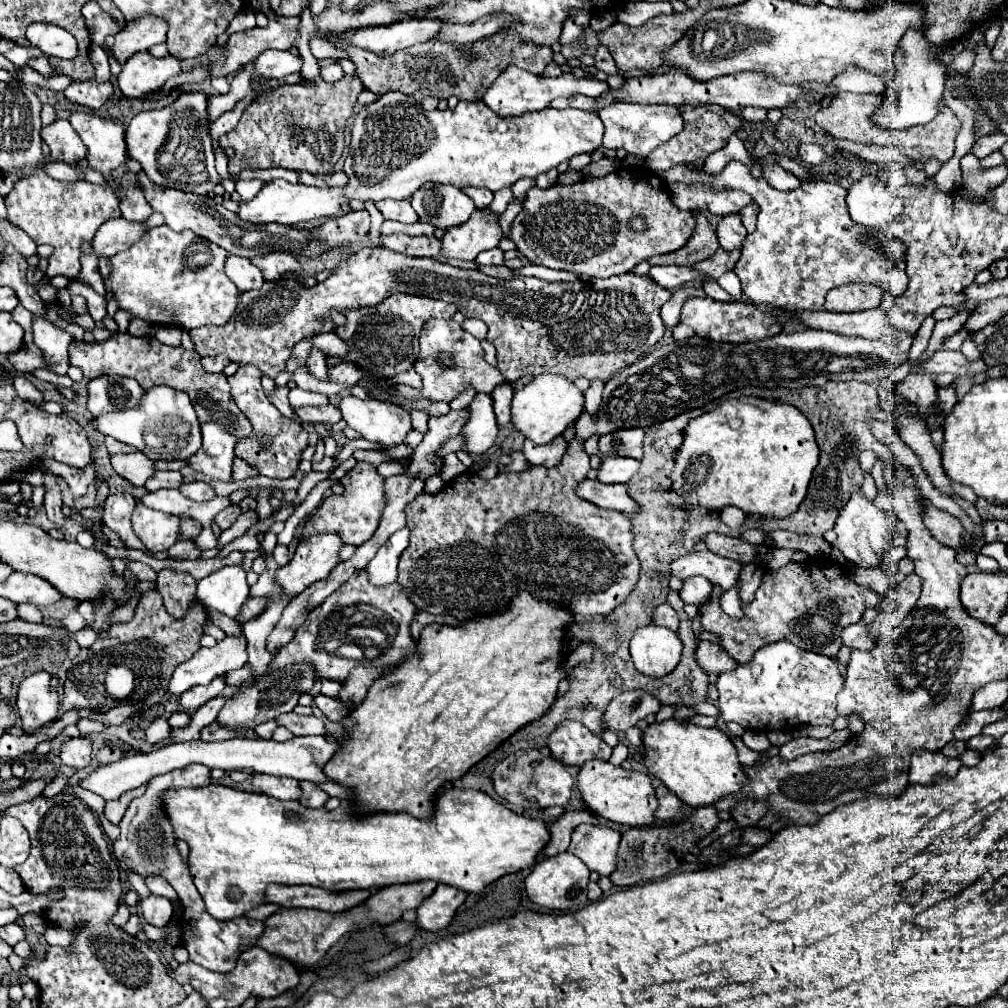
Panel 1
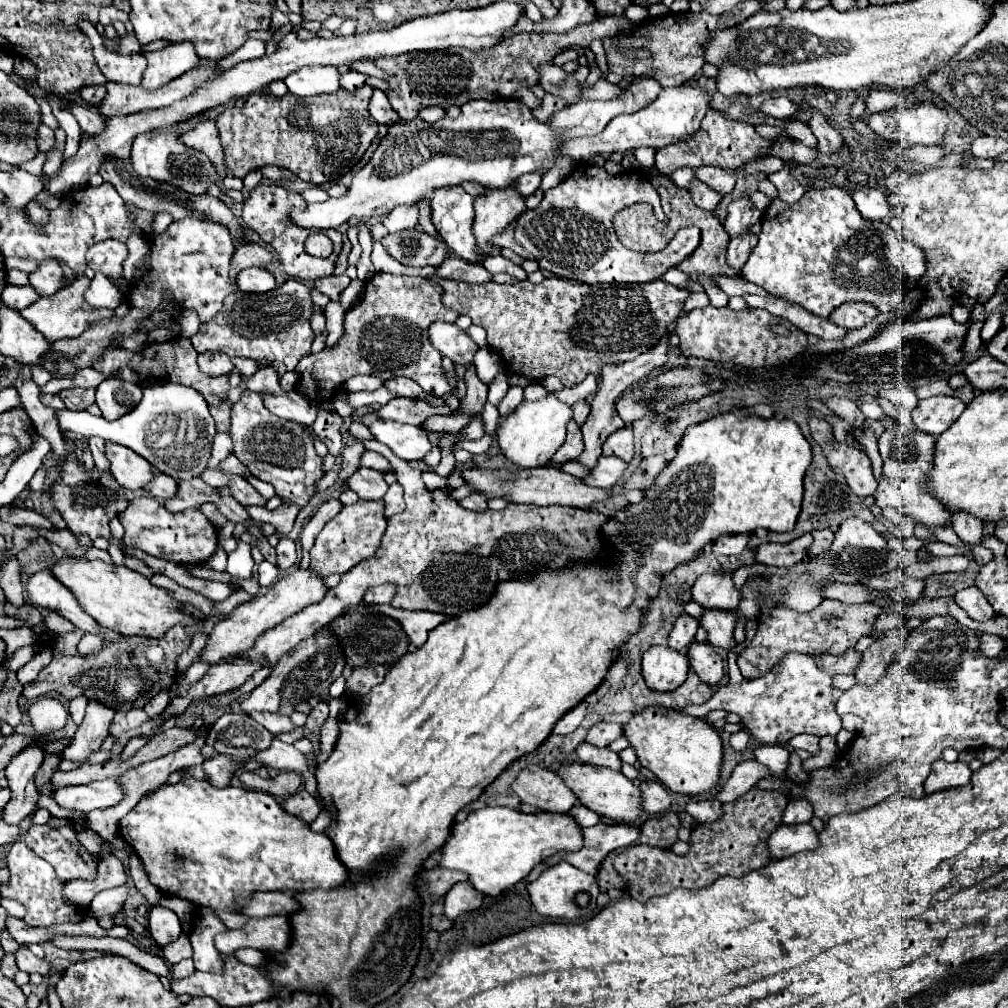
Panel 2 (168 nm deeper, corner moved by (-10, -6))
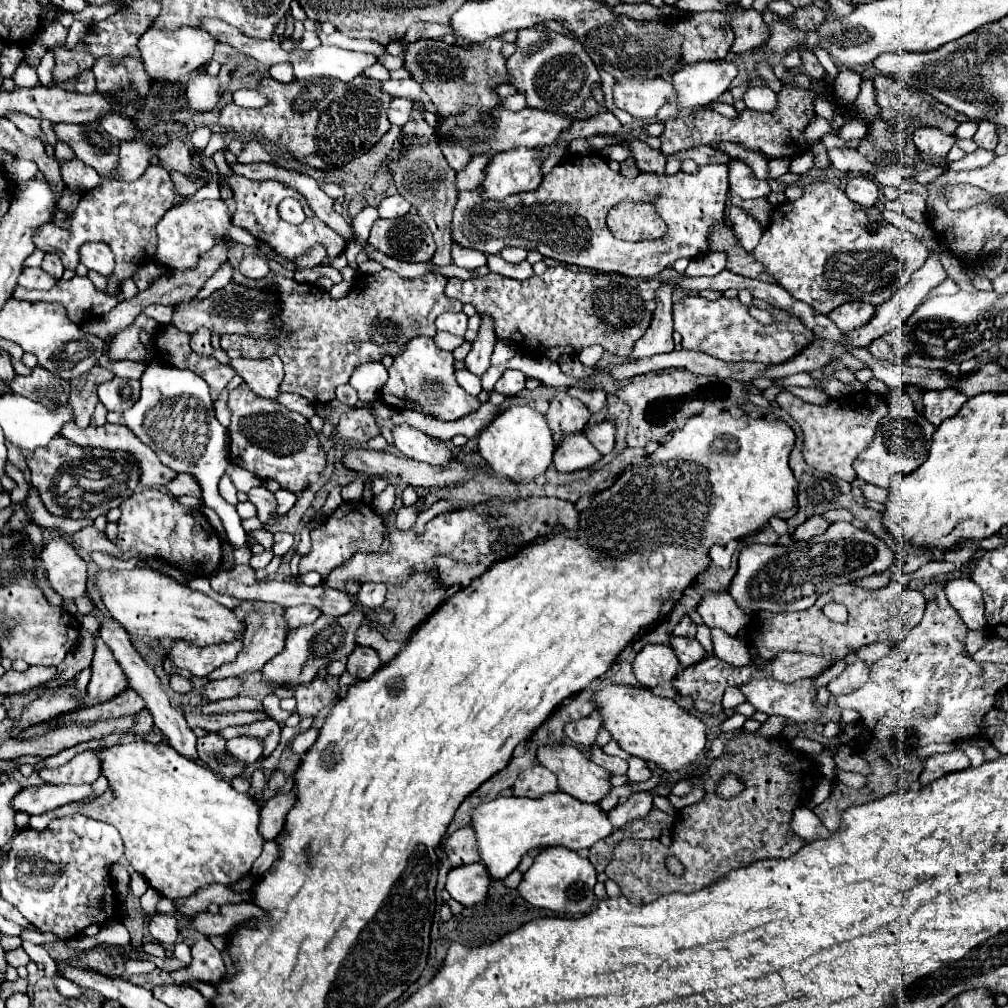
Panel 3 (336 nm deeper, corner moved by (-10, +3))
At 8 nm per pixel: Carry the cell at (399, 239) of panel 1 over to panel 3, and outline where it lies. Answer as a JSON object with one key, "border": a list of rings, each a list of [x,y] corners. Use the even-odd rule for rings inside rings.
{"border":[[[416,214],[396,220],[378,218],[370,228],[368,242],[376,250],[404,262],[428,262],[436,252],[432,232]]]}

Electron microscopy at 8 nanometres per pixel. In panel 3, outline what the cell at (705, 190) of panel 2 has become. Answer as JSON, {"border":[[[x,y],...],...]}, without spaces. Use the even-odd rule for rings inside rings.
{"border":[[[598,154],[574,156],[544,174],[542,184],[534,192],[512,194],[504,200],[488,200],[482,198],[482,186],[478,186],[476,190],[458,194],[450,224],[452,242],[482,254],[498,254],[506,246],[522,246],[564,264],[652,278],[678,258],[692,260],[710,250],[712,226],[724,222],[729,190],[728,166],[714,166],[700,166],[694,174],[680,171],[666,176],[640,172],[636,178],[624,178],[620,172],[612,172],[608,162]],[[624,200],[656,204],[660,218],[666,222],[666,234],[646,242],[614,238],[606,226],[606,214],[614,204]]]}

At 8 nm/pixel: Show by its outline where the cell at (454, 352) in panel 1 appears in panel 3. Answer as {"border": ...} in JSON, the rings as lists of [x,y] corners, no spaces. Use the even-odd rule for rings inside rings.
{"border":[[[456,312],[456,314],[440,314],[436,320],[436,328],[456,334],[456,336],[464,336],[466,332],[466,320],[468,316],[464,312]]]}

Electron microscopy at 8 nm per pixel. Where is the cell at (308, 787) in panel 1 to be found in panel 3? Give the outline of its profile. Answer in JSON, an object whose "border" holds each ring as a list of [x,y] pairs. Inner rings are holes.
{"border":[[[278,794],[274,798],[270,798],[264,806],[262,806],[262,820],[258,826],[258,832],[262,834],[262,840],[274,840],[284,826],[286,814],[294,804],[294,794]]]}

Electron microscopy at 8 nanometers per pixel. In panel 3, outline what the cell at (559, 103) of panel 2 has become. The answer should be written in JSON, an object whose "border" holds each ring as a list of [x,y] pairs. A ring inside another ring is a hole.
{"border":[[[514,94],[514,96],[508,96],[502,100],[502,106],[506,110],[522,110],[526,108],[526,98],[522,94]]]}

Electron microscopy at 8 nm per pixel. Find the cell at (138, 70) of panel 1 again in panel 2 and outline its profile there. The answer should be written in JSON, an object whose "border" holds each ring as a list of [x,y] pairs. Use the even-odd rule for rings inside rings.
{"border":[[[172,43],[166,49],[146,53],[148,67],[142,75],[140,87],[146,91],[156,91],[170,83],[172,79],[180,77],[182,73],[190,71],[190,67],[196,67],[200,63],[194,45],[192,43]]]}

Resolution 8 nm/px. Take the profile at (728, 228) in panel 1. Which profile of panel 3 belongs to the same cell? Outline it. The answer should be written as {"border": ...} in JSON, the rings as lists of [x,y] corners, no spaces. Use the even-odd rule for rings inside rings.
{"border":[[[734,158],[728,162],[728,180],[730,190],[734,190],[742,200],[754,200],[754,198],[766,198],[770,194],[770,186],[766,180],[758,180],[748,164]]]}

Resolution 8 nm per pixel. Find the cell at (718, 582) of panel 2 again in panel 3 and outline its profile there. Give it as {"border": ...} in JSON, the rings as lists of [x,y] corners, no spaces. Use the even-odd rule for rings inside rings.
{"border":[[[728,592],[706,594],[698,606],[698,614],[708,628],[720,628],[730,636],[736,636],[738,630],[750,624],[750,618],[736,606]]]}

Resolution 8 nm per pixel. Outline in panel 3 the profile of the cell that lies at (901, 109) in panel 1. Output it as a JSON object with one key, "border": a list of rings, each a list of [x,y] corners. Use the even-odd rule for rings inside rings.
{"border":[[[922,126],[916,128],[912,134],[912,140],[922,156],[922,162],[928,166],[936,166],[942,168],[942,172],[948,170],[948,152],[954,146],[954,136],[946,136],[944,132],[930,128],[930,126]]]}

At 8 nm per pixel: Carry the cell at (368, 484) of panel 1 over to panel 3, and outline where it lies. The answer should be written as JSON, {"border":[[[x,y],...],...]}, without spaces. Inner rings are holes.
{"border":[[[342,502],[322,526],[310,532],[310,538],[312,552],[300,560],[300,574],[314,570],[322,576],[322,580],[326,580],[330,570],[342,566],[342,562],[348,562],[358,550],[380,550],[384,542],[384,522],[366,502]]]}

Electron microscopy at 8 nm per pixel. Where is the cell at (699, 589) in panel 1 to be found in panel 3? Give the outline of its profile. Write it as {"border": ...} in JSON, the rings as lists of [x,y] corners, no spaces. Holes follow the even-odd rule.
{"border":[[[718,628],[712,630],[712,642],[714,642],[714,654],[720,660],[724,660],[724,662],[728,662],[732,666],[748,666],[748,664],[752,664],[746,642],[742,642],[738,638],[732,638],[732,636],[728,636],[726,632],[722,632]]]}

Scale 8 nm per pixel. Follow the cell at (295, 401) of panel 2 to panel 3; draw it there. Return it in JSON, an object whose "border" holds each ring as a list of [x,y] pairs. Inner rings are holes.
{"border":[[[234,358],[230,360],[230,366],[242,376],[242,380],[248,384],[248,388],[262,396],[262,398],[276,398],[280,392],[280,382],[284,378],[282,362],[280,358],[264,358],[264,360],[252,360],[252,358]]]}

